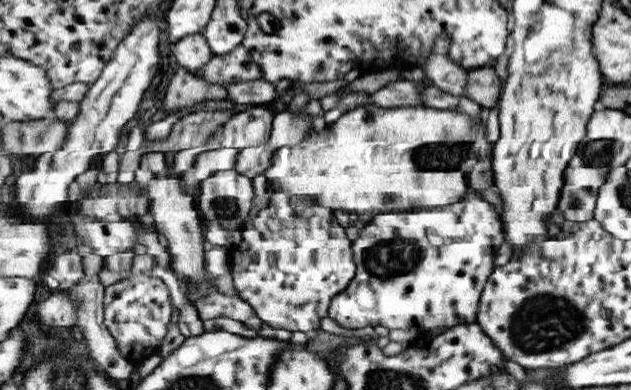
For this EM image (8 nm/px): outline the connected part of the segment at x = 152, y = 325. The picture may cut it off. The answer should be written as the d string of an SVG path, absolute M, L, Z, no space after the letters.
M138 274L106 287L105 323L116 338L119 350L135 365L144 363L152 355L160 355L175 310L169 287L161 277Z

